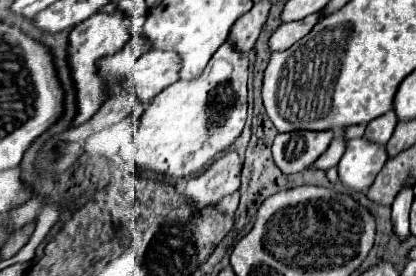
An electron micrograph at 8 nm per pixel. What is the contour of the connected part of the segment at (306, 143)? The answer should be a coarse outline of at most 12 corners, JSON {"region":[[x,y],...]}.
{"region":[[332,131],[280,133],[272,157],[284,173],[310,167]]}

